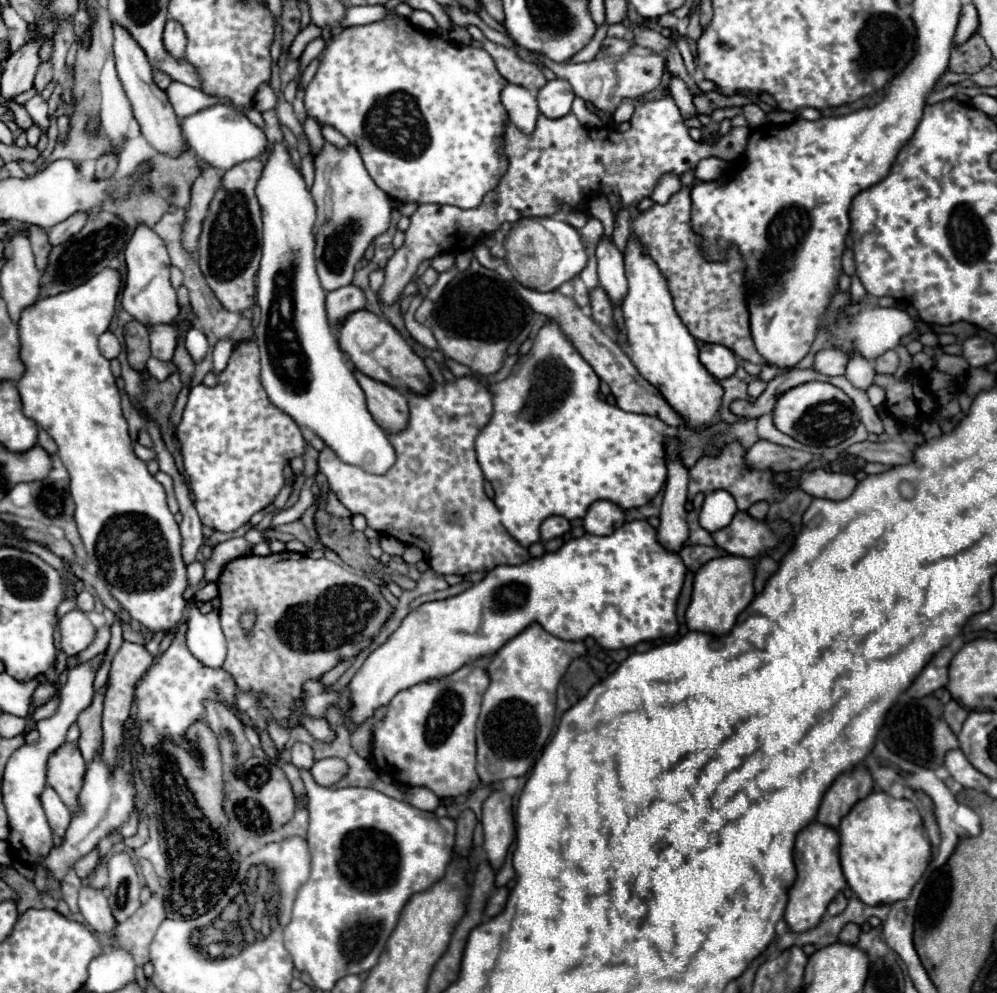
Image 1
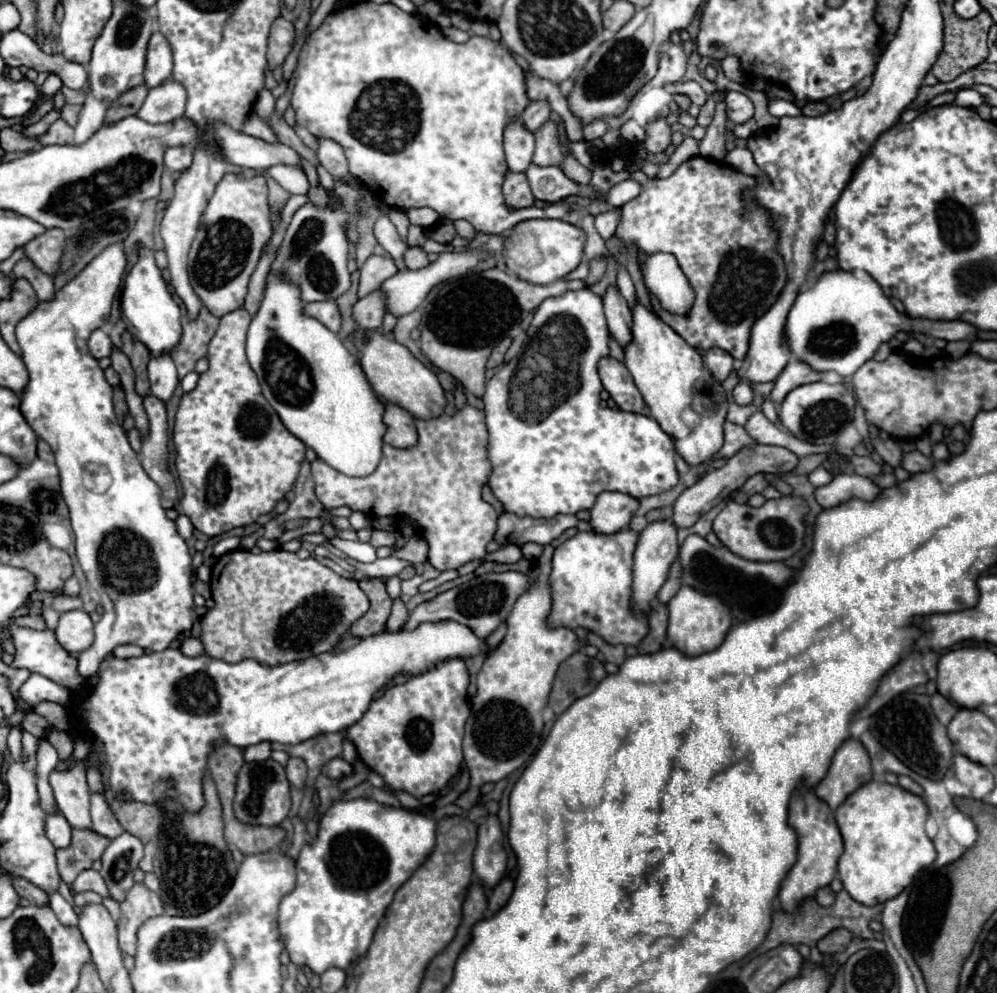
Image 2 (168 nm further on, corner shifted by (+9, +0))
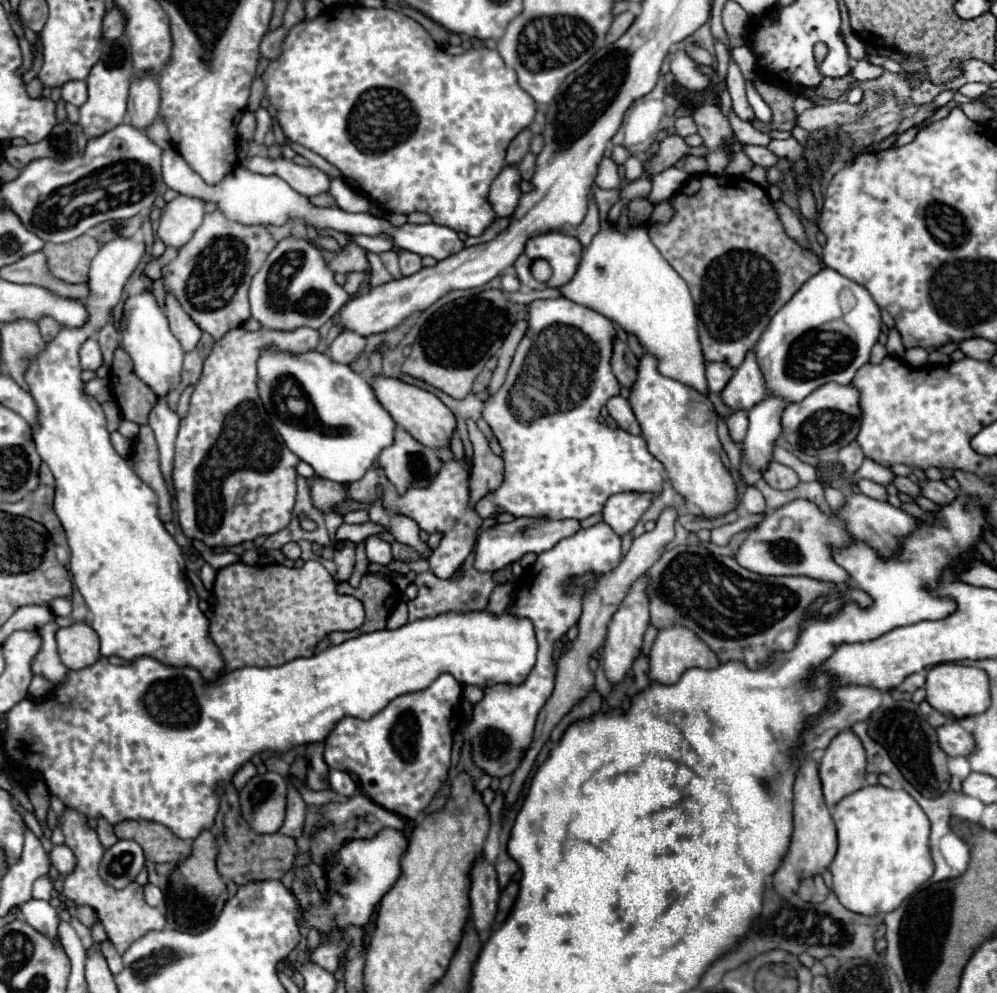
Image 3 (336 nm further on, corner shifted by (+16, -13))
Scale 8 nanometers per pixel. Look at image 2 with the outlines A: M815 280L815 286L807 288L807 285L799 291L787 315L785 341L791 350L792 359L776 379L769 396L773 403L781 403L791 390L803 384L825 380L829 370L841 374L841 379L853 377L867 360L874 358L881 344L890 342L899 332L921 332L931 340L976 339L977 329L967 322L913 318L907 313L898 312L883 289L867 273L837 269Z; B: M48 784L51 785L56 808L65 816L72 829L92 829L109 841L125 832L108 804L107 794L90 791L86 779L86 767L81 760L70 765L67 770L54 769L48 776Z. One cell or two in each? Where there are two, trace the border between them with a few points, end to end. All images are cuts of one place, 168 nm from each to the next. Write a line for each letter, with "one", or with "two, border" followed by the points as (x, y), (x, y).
A: two, border (792, 357), (802, 359), (818, 371), (827, 374)
B: two, border (90, 791), (89, 814), (91, 828)

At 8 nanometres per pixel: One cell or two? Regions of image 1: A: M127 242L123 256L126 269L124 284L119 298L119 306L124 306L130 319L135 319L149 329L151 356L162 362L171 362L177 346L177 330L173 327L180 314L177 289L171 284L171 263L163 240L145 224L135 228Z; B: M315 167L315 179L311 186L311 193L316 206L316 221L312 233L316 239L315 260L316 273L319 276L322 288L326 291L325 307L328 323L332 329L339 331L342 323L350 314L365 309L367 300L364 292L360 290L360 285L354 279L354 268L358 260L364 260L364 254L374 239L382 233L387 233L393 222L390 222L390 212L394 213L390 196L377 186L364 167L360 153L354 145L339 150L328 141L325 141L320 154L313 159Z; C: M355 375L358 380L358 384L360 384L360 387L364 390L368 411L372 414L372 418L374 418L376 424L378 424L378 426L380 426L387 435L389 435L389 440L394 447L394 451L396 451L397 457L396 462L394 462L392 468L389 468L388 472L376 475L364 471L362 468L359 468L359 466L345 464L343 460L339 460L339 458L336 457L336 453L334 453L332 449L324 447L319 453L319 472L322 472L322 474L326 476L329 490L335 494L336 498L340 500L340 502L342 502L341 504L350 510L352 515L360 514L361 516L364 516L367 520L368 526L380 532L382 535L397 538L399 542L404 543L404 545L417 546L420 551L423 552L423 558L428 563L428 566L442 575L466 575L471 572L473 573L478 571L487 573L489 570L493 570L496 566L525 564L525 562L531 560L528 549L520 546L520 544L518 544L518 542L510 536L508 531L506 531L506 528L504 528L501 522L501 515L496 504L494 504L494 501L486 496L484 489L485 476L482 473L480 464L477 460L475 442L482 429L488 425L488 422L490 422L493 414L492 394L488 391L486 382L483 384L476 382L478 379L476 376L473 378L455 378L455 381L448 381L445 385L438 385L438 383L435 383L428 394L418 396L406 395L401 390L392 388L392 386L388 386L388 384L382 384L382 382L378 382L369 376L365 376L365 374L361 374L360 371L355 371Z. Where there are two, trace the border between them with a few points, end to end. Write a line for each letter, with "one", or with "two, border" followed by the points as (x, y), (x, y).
A: two, border (173, 325), (170, 323), (158, 323), (149, 329)
B: two, border (354, 282), (332, 289), (327, 293)
C: two, border (407, 395), (407, 426), (401, 431), (389, 435)

